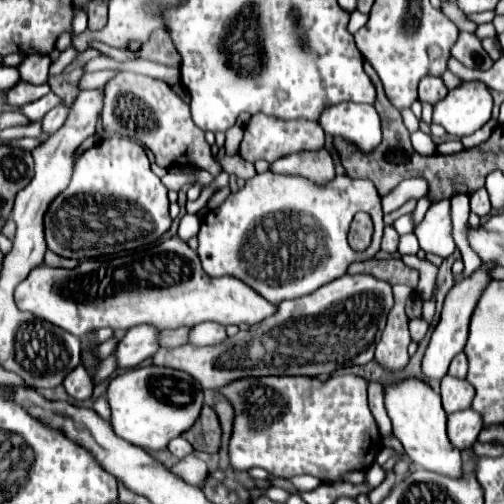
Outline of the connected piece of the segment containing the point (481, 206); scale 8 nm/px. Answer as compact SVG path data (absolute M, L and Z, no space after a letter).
M480 188L470 194L470 210L476 212L478 216L486 216L490 212L490 200L486 188Z

